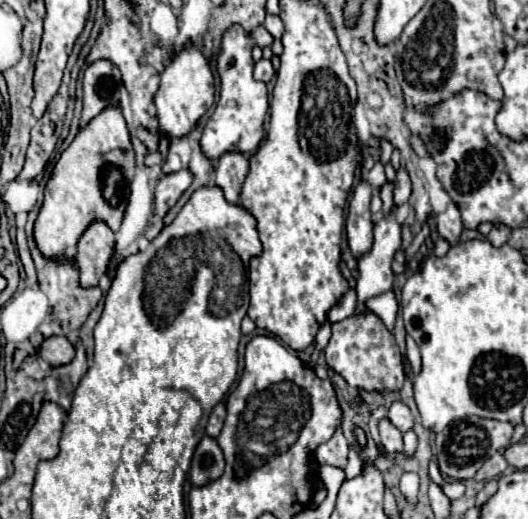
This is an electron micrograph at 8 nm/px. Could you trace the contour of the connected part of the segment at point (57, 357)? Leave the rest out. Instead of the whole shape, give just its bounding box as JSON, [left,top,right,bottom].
[40,336,74,368]

